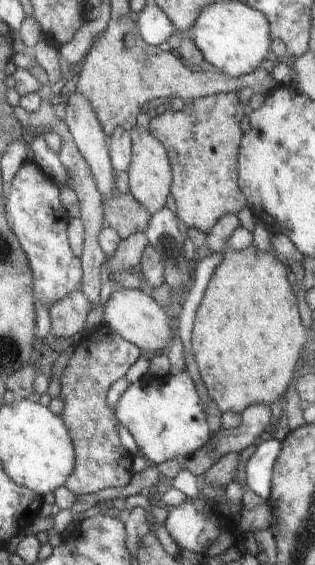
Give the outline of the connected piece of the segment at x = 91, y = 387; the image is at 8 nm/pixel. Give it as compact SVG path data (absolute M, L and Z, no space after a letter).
M101 326L102 340L81 340L61 370L60 399L63 401L61 418L67 418L71 434L75 434L75 450L79 450L79 470L67 482L71 493L95 494L103 497L109 487L125 488L131 480L131 453L123 447L117 431L118 420L106 401L115 381L125 376L127 368L137 360L137 348L124 340L114 328Z

